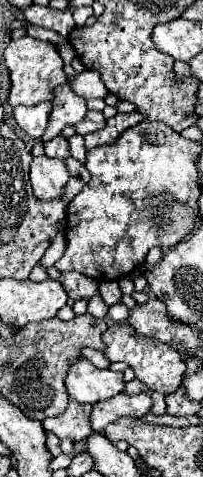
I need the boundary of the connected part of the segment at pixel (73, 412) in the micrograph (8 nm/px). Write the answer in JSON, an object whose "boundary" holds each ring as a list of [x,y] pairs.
{"boundary":[[[70,401],[68,409],[64,411],[64,415],[46,419],[42,423],[44,431],[54,433],[60,441],[62,439],[72,439],[74,443],[78,443],[78,441],[86,439],[92,433],[90,421],[88,421],[90,411],[92,411],[92,405],[80,405],[80,403]]]}

